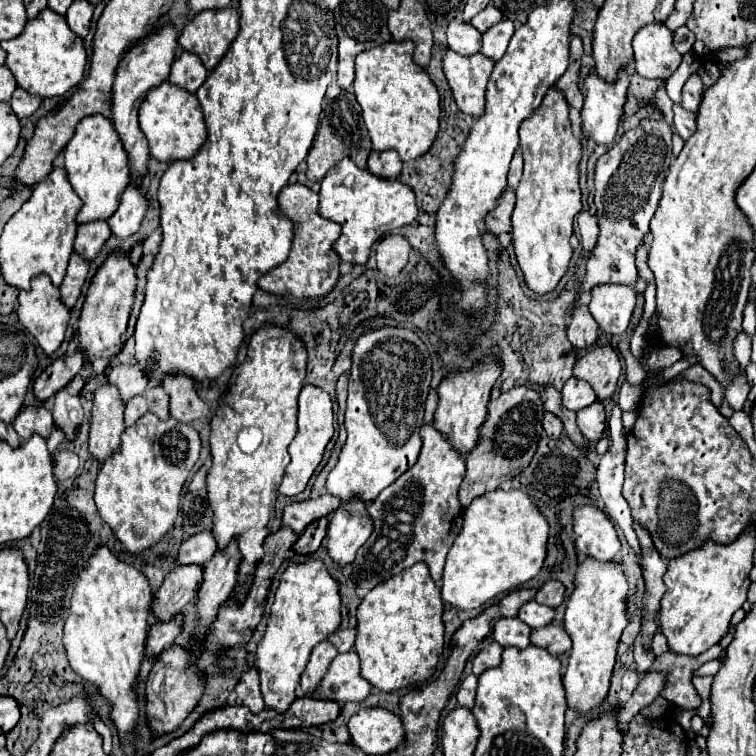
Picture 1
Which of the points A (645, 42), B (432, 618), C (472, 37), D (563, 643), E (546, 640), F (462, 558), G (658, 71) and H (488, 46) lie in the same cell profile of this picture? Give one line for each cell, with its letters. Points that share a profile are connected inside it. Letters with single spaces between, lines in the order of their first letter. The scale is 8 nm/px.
A G
B
C
D E
F
H

